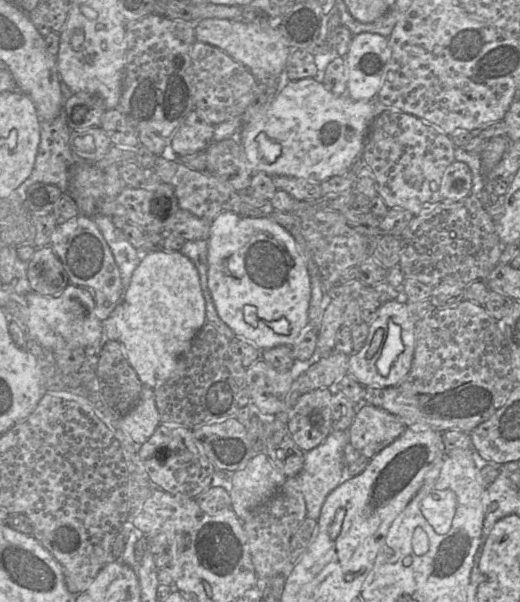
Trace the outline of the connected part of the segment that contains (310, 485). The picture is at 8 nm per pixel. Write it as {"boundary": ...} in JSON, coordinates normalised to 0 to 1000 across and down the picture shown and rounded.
{"boundary":[[[669,713],[638,716],[615,739],[587,751],[583,777],[563,794],[567,794],[585,824],[590,859],[610,864],[629,824],[658,802],[658,786],[663,772],[660,749],[667,736],[671,736]]]}

